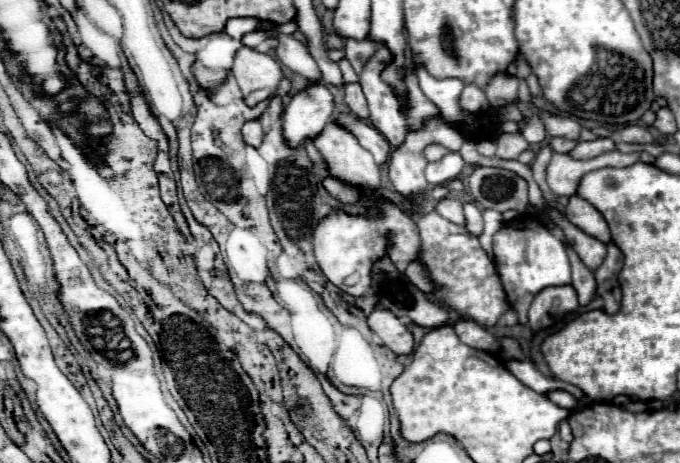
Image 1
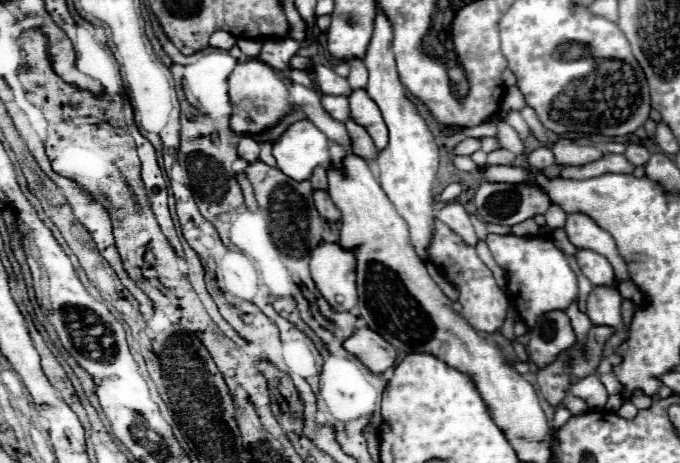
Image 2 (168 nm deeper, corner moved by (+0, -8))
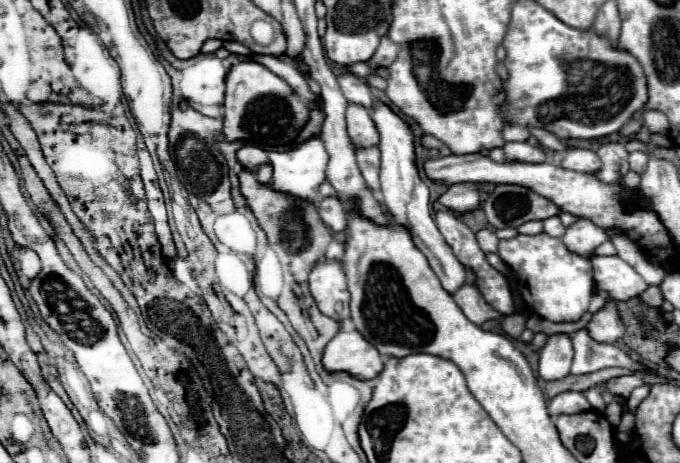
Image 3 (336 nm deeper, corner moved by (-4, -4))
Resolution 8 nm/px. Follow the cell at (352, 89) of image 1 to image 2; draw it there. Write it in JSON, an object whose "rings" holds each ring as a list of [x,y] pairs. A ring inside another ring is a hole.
{"rings":[[[352,118],[346,120],[346,128],[348,128],[348,134],[352,136],[352,148],[350,148],[350,150],[352,150],[354,154],[366,158],[366,160],[374,160],[376,154],[378,154],[378,150],[376,150],[376,146],[372,144],[372,138],[368,136],[366,128],[360,126],[360,124],[356,124]]]}

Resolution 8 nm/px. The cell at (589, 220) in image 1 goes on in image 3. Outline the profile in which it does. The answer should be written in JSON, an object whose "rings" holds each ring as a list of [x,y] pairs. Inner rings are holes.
{"rings":[[[580,218],[572,226],[568,226],[566,234],[562,236],[564,246],[570,252],[574,252],[578,256],[584,256],[584,258],[592,258],[594,250],[606,240],[608,240],[606,232],[586,218]]]}

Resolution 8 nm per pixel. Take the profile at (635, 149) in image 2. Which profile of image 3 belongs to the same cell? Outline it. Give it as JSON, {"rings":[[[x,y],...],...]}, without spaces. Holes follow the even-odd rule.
{"rings":[[[644,152],[630,154],[630,170],[634,170],[636,174],[642,174],[646,170],[646,164],[648,164],[648,156]]]}

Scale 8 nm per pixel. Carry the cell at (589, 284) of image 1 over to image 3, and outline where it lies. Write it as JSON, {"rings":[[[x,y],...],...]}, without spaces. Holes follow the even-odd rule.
{"rings":[[[578,330],[572,334],[572,346],[574,346],[574,360],[572,360],[572,374],[590,374],[606,366],[622,366],[640,370],[642,364],[630,360],[624,350],[620,350],[616,344],[596,344],[588,336],[586,330]]]}

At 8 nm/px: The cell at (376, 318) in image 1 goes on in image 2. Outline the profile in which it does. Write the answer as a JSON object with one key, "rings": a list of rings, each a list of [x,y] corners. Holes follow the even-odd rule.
{"rings":[[[368,326],[358,328],[344,346],[354,356],[360,356],[360,360],[364,360],[364,364],[376,374],[384,374],[388,368],[394,368],[398,360],[396,348]]]}

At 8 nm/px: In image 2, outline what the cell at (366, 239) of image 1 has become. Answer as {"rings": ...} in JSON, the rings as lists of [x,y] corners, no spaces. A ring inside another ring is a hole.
{"rings":[[[320,242],[312,252],[312,278],[334,310],[352,310],[358,304],[354,268],[356,250],[346,250],[336,242]]]}

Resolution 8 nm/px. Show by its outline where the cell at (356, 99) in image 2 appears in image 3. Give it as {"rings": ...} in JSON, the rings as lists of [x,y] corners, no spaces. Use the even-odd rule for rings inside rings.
{"rings":[[[350,104],[346,110],[346,130],[354,148],[368,148],[378,144],[378,132],[372,124],[370,112],[364,106]]]}

